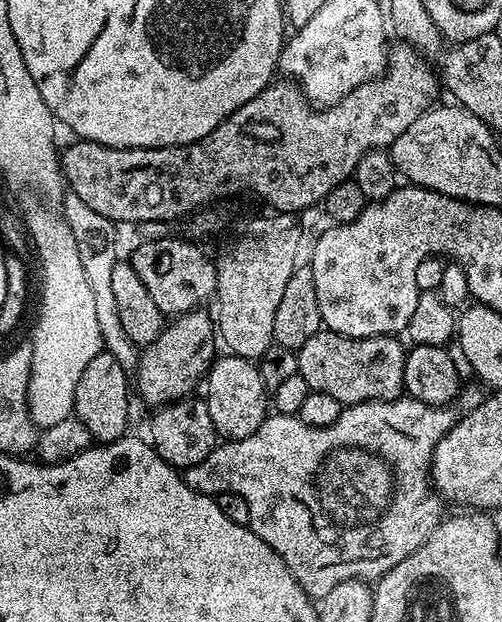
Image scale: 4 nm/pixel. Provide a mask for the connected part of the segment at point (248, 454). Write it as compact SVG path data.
M411 398L393 401L372 400L368 404L354 404L345 407L340 413L338 422L334 422L329 428L311 428L303 424L299 416L269 414L264 417L262 426L258 426L258 430L254 430L254 434L250 434L250 438L224 440L217 443L213 452L206 454L206 458L202 462L183 469L182 475L191 488L204 492L207 496L215 498L222 492L233 492L246 498L246 506L250 506L248 527L254 534L258 534L258 538L262 538L266 542L266 546L270 546L278 553L282 562L286 562L286 566L290 566L290 574L294 574L294 578L298 578L298 586L302 586L306 595L317 602L324 595L330 594L339 583L357 578L365 582L372 582L384 576L391 568L398 566L398 562L402 562L402 558L410 558L410 554L414 554L414 550L418 550L418 546L422 546L422 542L426 542L429 534L440 525L442 500L430 483L430 469L432 455L438 442L453 426L452 410L448 406L431 408L428 404Z

